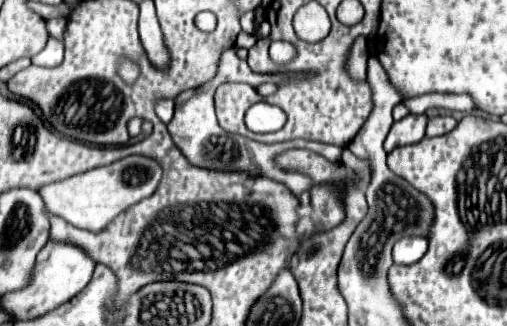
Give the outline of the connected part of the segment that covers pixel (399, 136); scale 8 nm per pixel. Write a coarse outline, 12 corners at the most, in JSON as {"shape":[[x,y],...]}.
{"shape":[[408,114],[394,122],[384,150],[420,142],[426,114]]}

